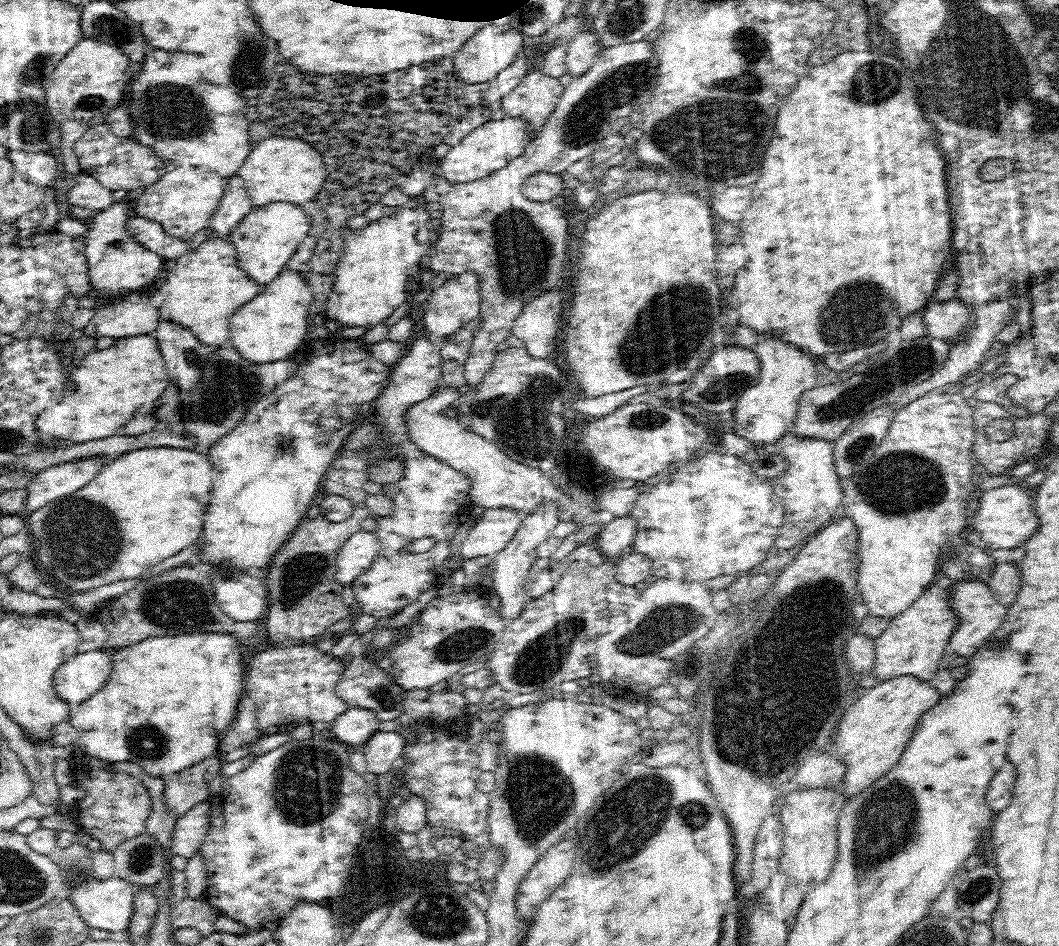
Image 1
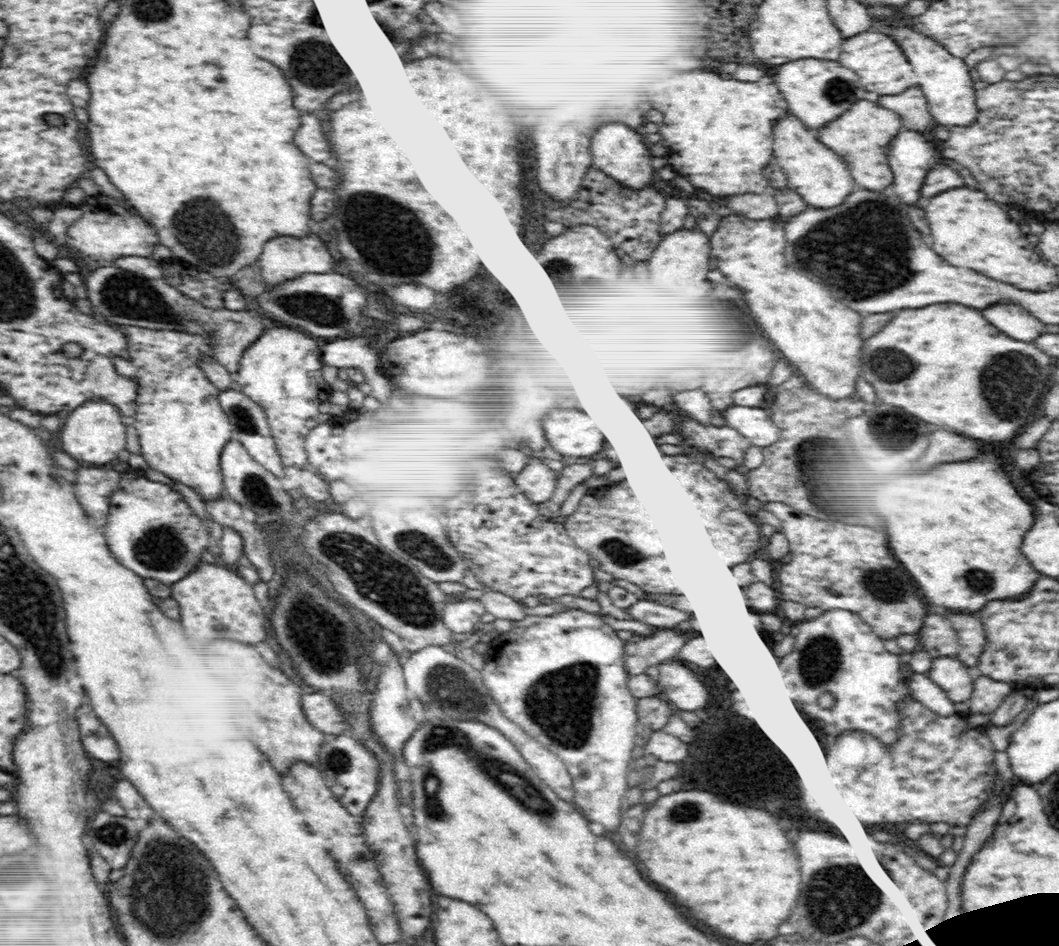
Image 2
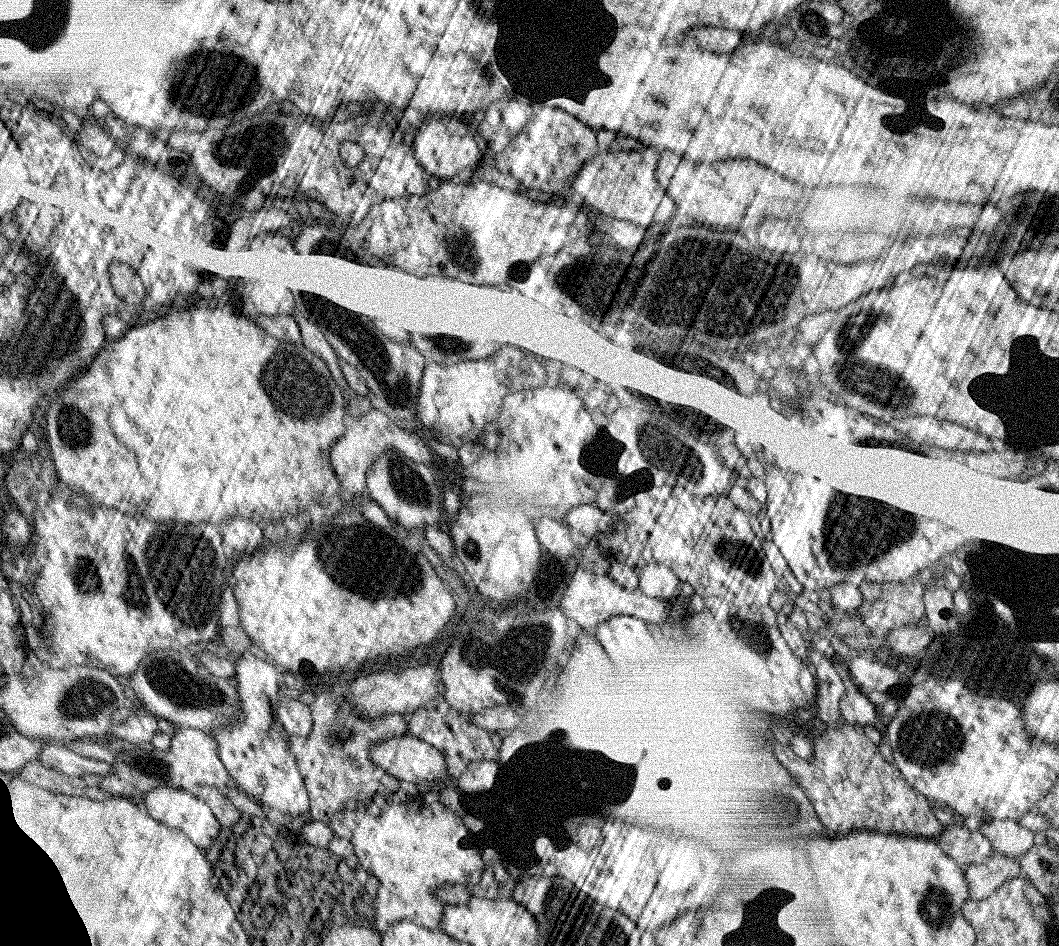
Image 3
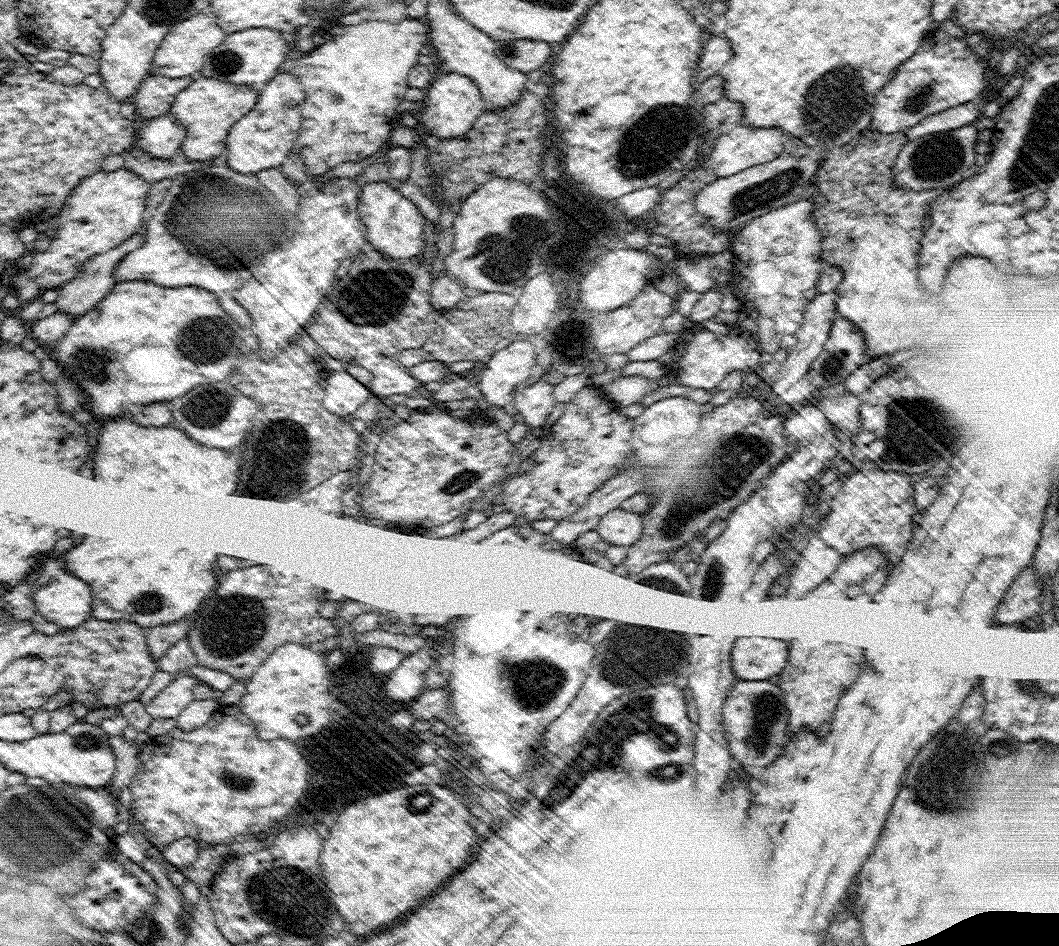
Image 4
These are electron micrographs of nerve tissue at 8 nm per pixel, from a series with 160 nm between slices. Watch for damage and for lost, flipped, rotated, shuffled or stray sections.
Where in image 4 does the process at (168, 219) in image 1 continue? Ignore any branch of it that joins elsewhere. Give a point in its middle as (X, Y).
(182, 53)

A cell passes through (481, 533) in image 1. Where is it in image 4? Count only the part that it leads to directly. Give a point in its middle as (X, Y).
(506, 372)

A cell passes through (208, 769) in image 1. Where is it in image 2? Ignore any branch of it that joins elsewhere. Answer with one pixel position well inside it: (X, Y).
(938, 640)

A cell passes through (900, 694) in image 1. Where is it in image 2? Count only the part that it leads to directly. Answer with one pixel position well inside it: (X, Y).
(267, 705)

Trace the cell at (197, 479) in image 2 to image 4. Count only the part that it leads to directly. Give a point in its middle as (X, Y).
(877, 246)

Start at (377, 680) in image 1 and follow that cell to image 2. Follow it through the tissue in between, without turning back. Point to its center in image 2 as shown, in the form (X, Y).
(663, 617)

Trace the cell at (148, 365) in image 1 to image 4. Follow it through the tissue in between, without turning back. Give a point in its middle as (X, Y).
(102, 211)

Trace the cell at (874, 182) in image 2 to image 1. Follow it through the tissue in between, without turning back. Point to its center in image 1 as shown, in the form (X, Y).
(208, 286)

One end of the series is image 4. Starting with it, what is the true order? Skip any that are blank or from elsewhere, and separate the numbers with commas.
4, 2, 3, 1

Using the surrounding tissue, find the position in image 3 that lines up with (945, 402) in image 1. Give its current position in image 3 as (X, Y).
(372, 226)

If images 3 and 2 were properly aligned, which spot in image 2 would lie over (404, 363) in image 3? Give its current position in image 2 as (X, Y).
(226, 358)

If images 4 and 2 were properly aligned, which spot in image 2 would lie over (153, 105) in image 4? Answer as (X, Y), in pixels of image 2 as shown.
(915, 115)

